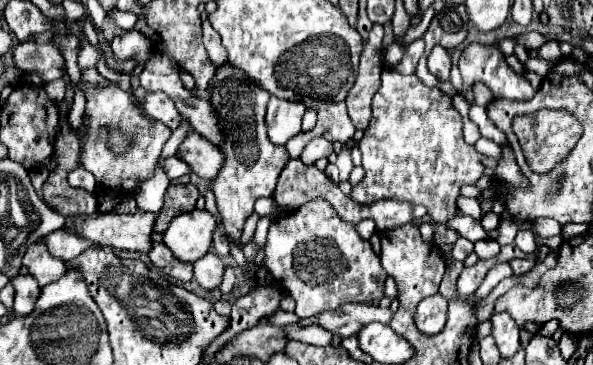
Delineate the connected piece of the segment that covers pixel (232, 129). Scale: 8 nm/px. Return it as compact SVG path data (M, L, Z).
M222 64L210 82L210 100L216 112L220 114L222 128L226 132L226 140L222 146L226 162L216 180L212 182L212 192L216 194L216 206L222 218L222 226L236 246L240 246L242 228L246 218L254 210L256 198L272 196L276 178L288 162L286 148L272 144L266 134L264 114L268 98L270 92L258 88L250 78L246 78L240 70L236 70L230 64Z

